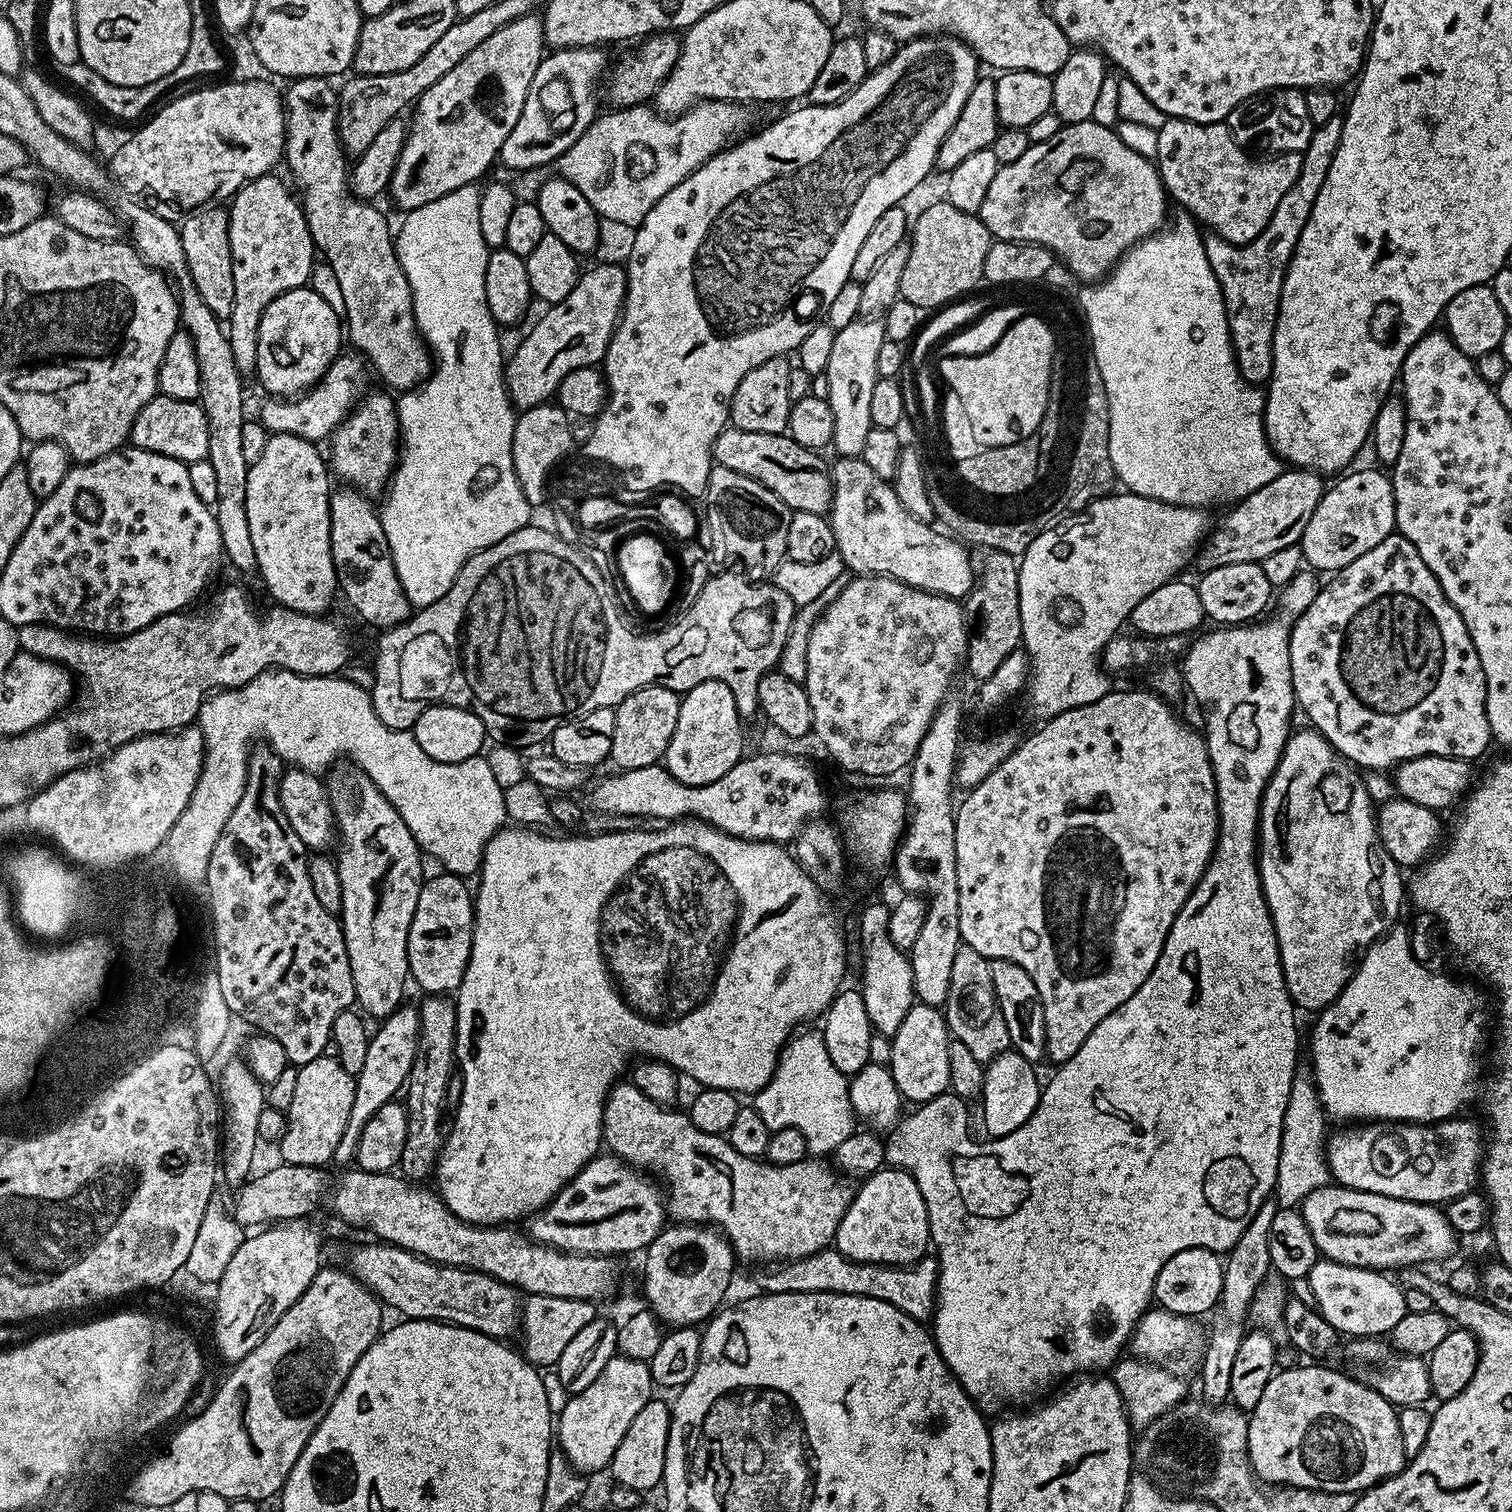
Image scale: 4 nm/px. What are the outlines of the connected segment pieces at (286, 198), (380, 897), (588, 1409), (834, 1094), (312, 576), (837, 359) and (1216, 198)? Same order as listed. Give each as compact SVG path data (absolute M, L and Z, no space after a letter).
M276 174L259 176L249 184L244 184L236 195L231 197L231 204L232 208L227 209L227 214L234 270L234 310L230 310L226 331L237 370L242 374L252 374L255 373L258 358L258 322L262 320L266 306L270 306L274 298L295 288L305 287L311 281L308 279L312 276L314 245L301 201L292 197L291 190L276 177Z
M359 770L340 772L326 784L326 795L332 804L332 819L338 829L340 856L336 860L338 878L341 882L342 906L338 913L340 927L344 929L346 954L350 958L350 974L354 978L356 1004L365 1017L383 1018L401 1007L404 983L409 983L408 935L410 922L414 918L414 906L418 906L420 886L426 872L420 869L422 853L410 834L402 814L374 786L372 777Z
M619 1354L612 1356L606 1362L606 1370L586 1390L569 1395L564 1409L561 1412L559 1409L554 1424L559 1451L578 1472L591 1474L603 1468L605 1471L612 1463L614 1450L618 1450L618 1442L622 1442L622 1434L630 1430L630 1422L634 1422L638 1410L653 1396L652 1369L645 1361Z
M823 1031L804 1032L793 1035L788 1043L780 1050L780 1055L776 1061L776 1072L770 1078L766 1087L755 1093L754 1106L758 1114L762 1114L762 1122L773 1130L778 1128L793 1128L805 1136L807 1151L813 1157L820 1158L828 1152L835 1153L836 1148L845 1140L850 1138L854 1131L854 1113L850 1094L848 1093L849 1077L838 1070L838 1066L830 1060L827 1054L826 1042Z
M271 433L266 442L266 448L262 450L262 458L258 462L249 464L248 477L246 478L246 519L250 521L250 539L254 542L254 554L258 576L264 579L268 592L273 596L275 603L281 608L289 608L295 612L305 612L311 616L319 616L329 611L332 604L332 595L337 595L338 581L334 570L334 558L330 550L330 487L328 488L328 476L330 480L330 468L326 463L326 456L319 452L317 445L306 438L298 438L294 434Z
M858 318L850 322L850 326L835 329L834 344L831 347L827 376L830 378L830 394L827 402L834 414L834 434L831 447L836 448L836 456L840 458L859 458L862 445L866 443L866 434L872 429L870 418L870 401L874 398L874 382L878 379L878 350L884 341L884 325L876 318Z
M1168 118L1165 124L1158 129L1158 146L1156 147L1154 157L1154 163L1159 171L1160 180L1164 184L1164 190L1168 193L1169 197L1175 203L1177 200L1180 203L1179 207L1191 214L1205 229L1211 230L1215 235L1222 237L1223 240L1229 240L1231 244L1248 244L1254 238L1258 238L1258 234L1262 234L1262 230L1266 230L1270 218L1274 218L1274 210L1278 210L1278 202L1282 202L1282 198L1286 198L1286 190L1290 190L1290 186L1294 186L1294 182L1298 182L1298 174L1302 174L1303 161L1303 155L1299 152L1283 152L1281 156L1271 158L1253 158L1232 141L1232 132L1228 129L1227 123L1199 124L1189 120L1174 120L1171 118Z

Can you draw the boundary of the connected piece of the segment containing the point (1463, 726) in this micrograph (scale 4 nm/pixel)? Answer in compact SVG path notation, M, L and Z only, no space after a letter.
M1393 534L1388 536L1382 542L1378 542L1378 546L1374 546L1370 550L1366 550L1366 554L1362 554L1362 558L1354 558L1354 562L1350 562L1350 566L1340 569L1331 577L1329 584L1325 583L1320 589L1320 593L1314 598L1314 602L1310 602L1310 606L1305 612L1296 619L1296 623L1292 625L1292 637L1290 638L1290 674L1292 675L1292 689L1296 695L1296 704L1302 711L1308 715L1308 720L1313 729L1319 732L1321 736L1328 739L1329 744L1344 757L1345 760L1353 765L1364 768L1388 768L1395 769L1397 764L1401 764L1403 760L1410 758L1418 758L1419 756L1449 756L1450 758L1458 758L1469 762L1476 762L1476 759L1487 750L1488 744L1493 743L1492 731L1488 725L1486 718L1486 678L1482 670L1482 662L1478 658L1478 650L1474 650L1474 642L1468 633L1466 622L1462 622L1462 618L1458 614L1458 610L1454 610L1452 603L1444 597L1442 586L1438 586L1438 578L1434 578L1434 574L1430 574L1430 566L1426 566L1426 562L1422 562L1422 554L1418 554L1418 550L1414 550L1414 546L1405 536Z

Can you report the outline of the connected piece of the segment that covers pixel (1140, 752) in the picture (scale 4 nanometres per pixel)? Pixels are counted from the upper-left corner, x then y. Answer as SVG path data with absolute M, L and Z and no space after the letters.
M1110 690L1105 696L1098 698L1098 702L1071 708L1058 713L1057 716L1049 716L1047 720L1039 725L1040 729L1037 732L1030 733L1025 740L1023 737L1017 743L1016 749L993 772L986 774L986 778L982 778L982 782L978 782L978 786L974 786L965 795L968 797L961 804L959 801L954 812L956 817L954 846L956 847L956 873L958 874L958 926L960 927L961 941L974 946L974 950L978 950L978 954L982 954L990 962L993 960L1009 960L1011 964L1022 966L1022 970L1026 970L1026 974L1030 974L1042 1002L1046 1036L1044 1050L1047 1059L1049 1061L1052 1059L1053 1065L1056 1066L1066 1063L1070 1058L1074 1058L1074 1054L1078 1054L1082 1042L1086 1042L1086 1038L1090 1038L1094 1026L1098 1026L1098 1022L1102 1022L1102 1018L1106 1018L1114 1010L1118 1010L1118 1006L1122 1006L1122 1002L1130 999L1138 990L1138 986L1142 986L1142 982L1146 982L1150 970L1154 970L1154 962L1158 962L1158 954L1162 954L1166 934L1170 934L1170 926L1174 922L1178 910L1182 910L1186 898L1190 898L1194 886L1203 878L1204 872L1208 869L1208 861L1212 858L1212 851L1216 849L1216 835L1220 825L1220 815L1218 814L1218 798L1216 797L1216 779L1214 778L1212 763L1208 757L1208 742L1197 729L1196 733L1190 725L1183 724L1172 713L1172 708L1173 705L1169 701L1161 698L1152 690L1149 690L1149 692L1116 692L1116 690Z

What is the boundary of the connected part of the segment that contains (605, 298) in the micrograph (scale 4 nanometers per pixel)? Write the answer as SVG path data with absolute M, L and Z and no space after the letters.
M623 263L600 264L581 273L574 290L562 302L549 305L505 363L505 384L513 405L520 410L549 401L571 370L591 368L604 359L628 289Z

